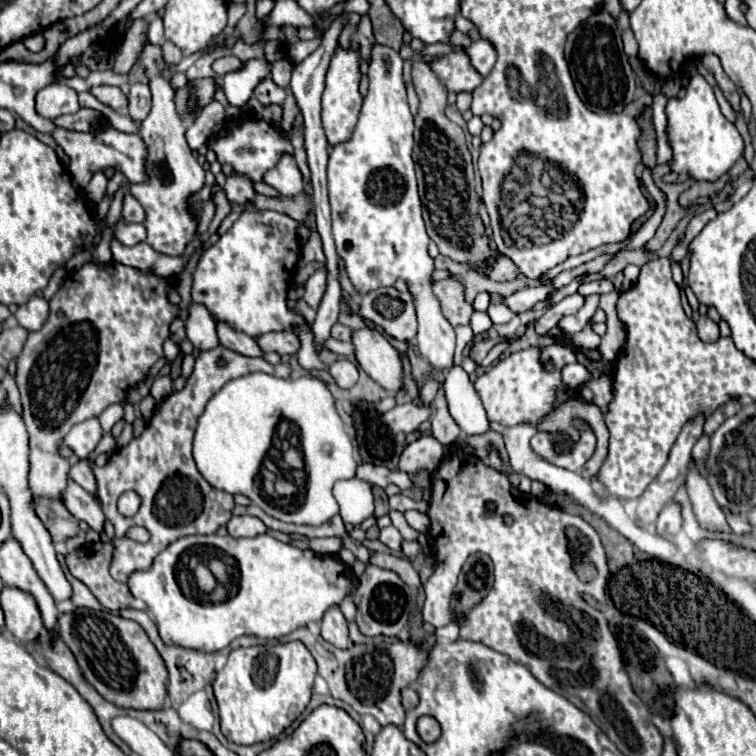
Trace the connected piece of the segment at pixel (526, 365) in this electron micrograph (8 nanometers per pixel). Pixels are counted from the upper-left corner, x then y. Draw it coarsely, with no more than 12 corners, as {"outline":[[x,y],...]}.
{"outline":[[540,347],[474,383],[490,421],[538,425],[578,389],[546,371]]}

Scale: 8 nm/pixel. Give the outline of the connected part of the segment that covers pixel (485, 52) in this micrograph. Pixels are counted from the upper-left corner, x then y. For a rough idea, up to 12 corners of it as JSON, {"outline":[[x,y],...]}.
{"outline":[[486,39],[474,41],[464,51],[484,77],[492,71],[494,45]]}

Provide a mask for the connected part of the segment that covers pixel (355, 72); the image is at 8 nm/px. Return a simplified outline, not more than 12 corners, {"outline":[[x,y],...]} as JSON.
{"outline":[[338,47],[322,95],[328,149],[352,137],[362,107],[358,53]]}

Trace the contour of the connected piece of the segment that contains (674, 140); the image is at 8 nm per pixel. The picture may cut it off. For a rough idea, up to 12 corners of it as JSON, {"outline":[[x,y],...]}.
{"outline":[[702,75],[670,99],[666,183],[716,181],[744,141]]}

